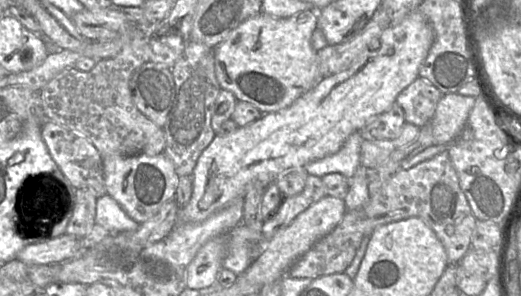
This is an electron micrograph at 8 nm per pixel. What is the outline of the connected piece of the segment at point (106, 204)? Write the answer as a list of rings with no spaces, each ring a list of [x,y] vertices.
[[[108,194],[97,199],[95,224],[104,227],[110,233],[133,232],[140,225]]]

